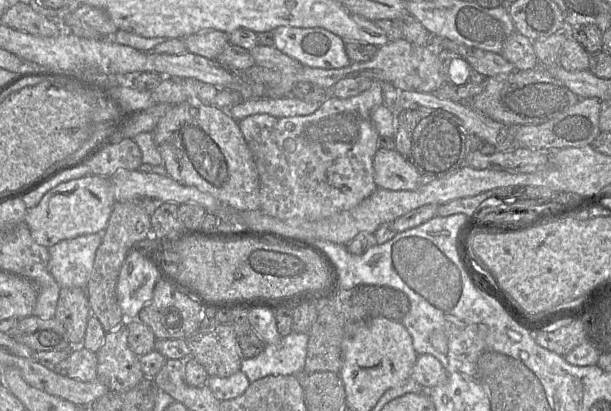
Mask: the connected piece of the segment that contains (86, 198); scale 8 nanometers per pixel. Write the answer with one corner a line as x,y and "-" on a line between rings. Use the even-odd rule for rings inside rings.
89,175
63,182
49,190
37,206
27,210
26,223
33,240
50,248
63,240
103,232
115,203
110,178

